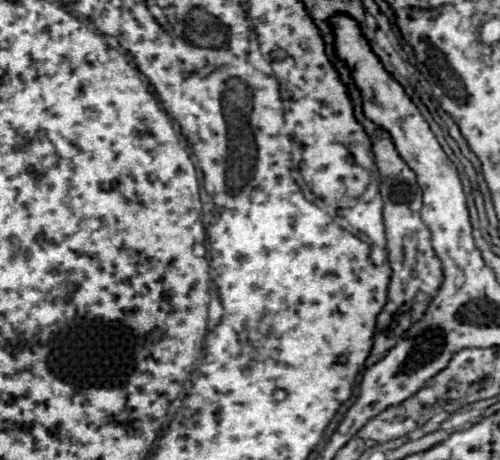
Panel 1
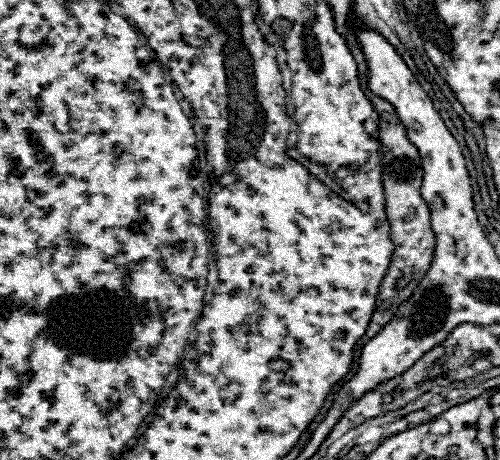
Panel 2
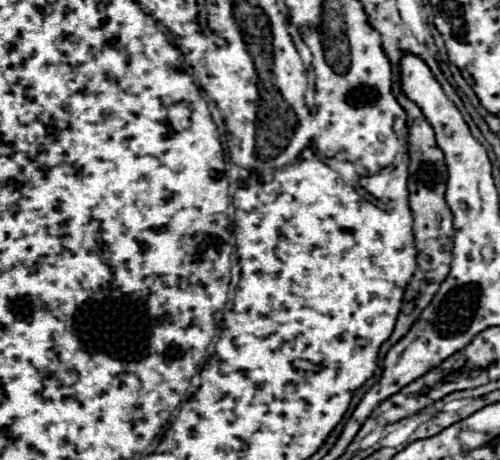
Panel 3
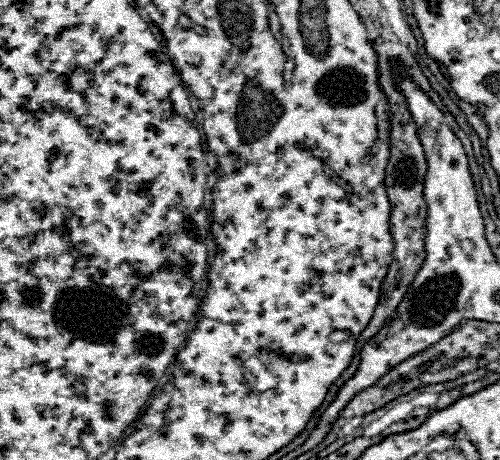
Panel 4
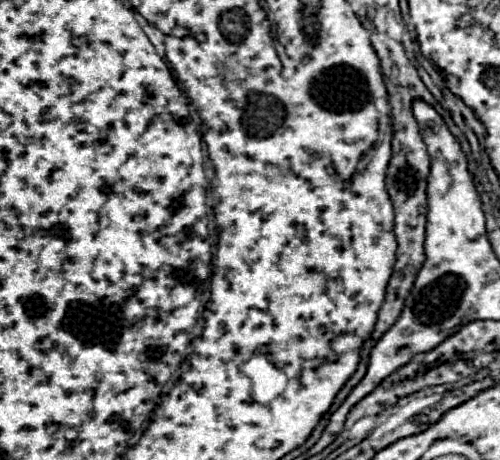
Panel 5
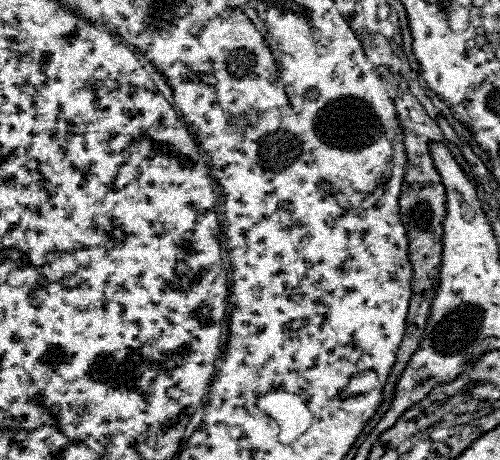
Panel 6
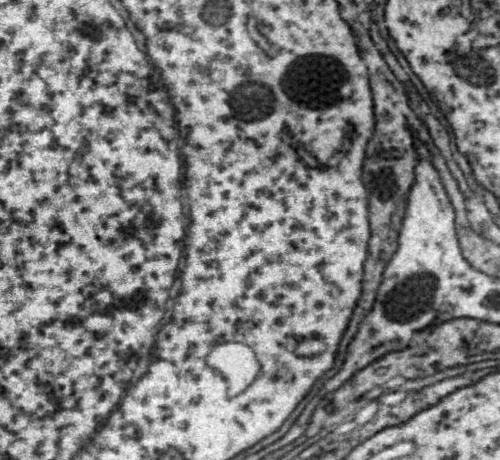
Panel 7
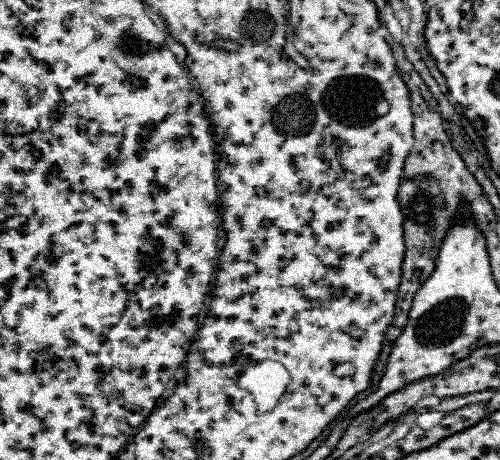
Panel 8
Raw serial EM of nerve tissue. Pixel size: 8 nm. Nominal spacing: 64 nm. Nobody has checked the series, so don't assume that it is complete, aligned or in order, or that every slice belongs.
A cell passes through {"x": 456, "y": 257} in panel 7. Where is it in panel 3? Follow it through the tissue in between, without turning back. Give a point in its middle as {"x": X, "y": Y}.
{"x": 488, "y": 288}

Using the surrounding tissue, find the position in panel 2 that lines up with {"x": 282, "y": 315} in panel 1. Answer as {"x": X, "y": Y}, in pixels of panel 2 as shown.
{"x": 279, "y": 288}

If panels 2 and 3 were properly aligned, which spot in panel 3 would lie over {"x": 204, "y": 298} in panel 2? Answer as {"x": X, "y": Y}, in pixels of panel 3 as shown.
{"x": 226, "y": 301}

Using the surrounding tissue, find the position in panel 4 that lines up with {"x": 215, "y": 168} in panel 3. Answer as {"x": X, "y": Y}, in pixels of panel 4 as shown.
{"x": 192, "y": 158}

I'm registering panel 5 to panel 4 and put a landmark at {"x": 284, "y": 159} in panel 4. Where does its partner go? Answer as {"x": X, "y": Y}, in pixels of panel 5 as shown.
{"x": 283, "y": 164}

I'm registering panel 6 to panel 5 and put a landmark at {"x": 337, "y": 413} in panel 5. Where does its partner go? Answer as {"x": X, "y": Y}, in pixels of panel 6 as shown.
{"x": 360, "y": 448}

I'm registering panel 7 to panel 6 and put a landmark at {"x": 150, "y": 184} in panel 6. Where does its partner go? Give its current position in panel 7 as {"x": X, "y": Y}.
{"x": 113, "y": 129}

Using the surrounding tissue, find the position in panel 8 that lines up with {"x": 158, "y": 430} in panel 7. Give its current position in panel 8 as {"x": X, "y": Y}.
{"x": 187, "y": 446}

